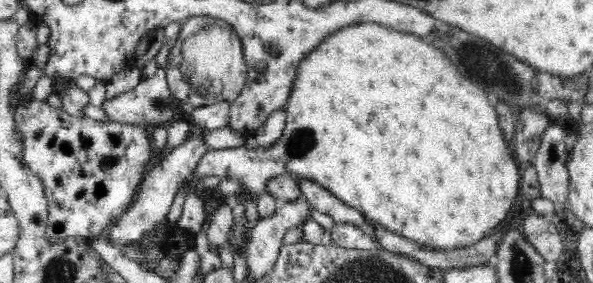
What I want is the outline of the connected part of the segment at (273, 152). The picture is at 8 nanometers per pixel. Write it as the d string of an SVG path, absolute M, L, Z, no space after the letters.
M373 22L351 24L332 32L328 39L325 39L299 64L285 110L286 126L283 135L276 139L270 148L249 150L241 146L229 149L208 149L199 159L199 163L193 167L187 185L190 188L198 188L202 185L204 177L215 175L221 179L232 178L251 190L253 194L260 194L266 192L271 178L287 173L298 175L300 178L310 179L319 184L341 201L361 212L371 223L382 225L399 236L437 250L464 248L504 229L513 213L515 202L518 198L522 198L519 191L521 169L500 128L493 98L469 78L463 77L458 67L455 67L442 51L426 43L422 37L411 35L410 32L395 31L383 24Z

